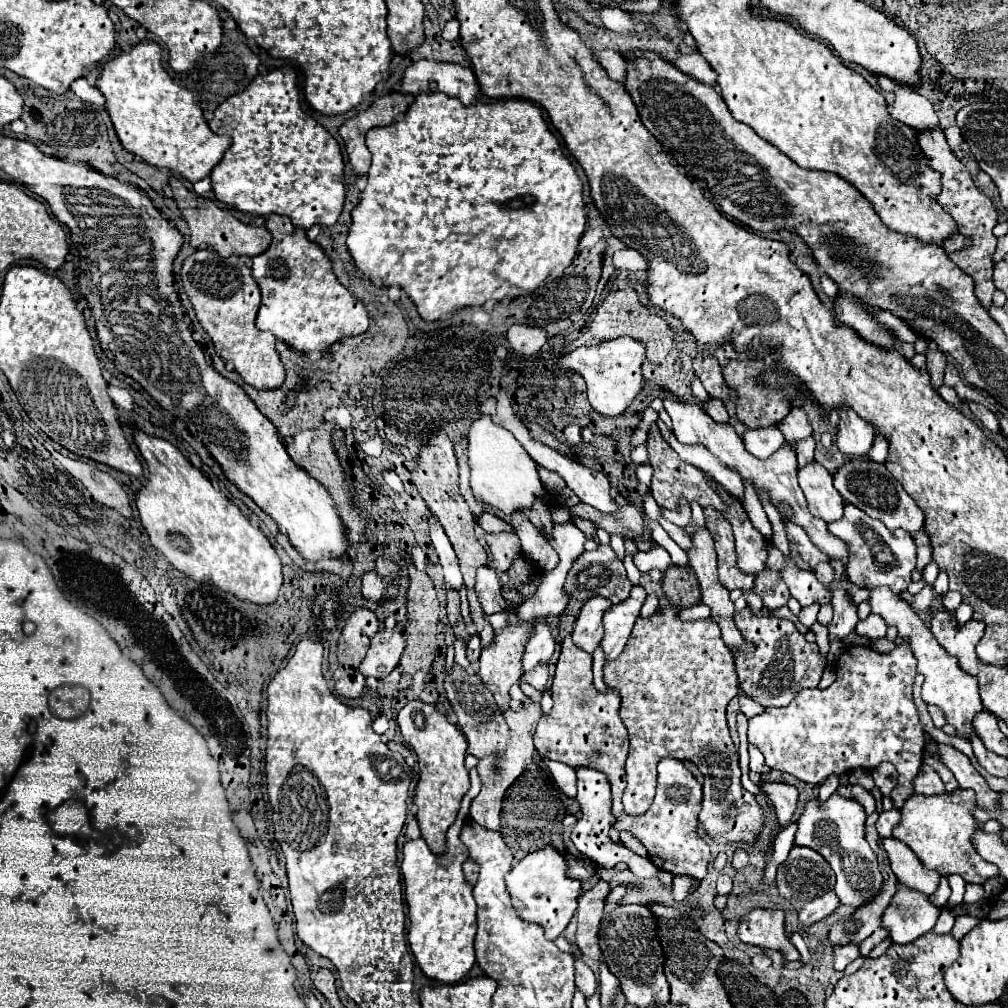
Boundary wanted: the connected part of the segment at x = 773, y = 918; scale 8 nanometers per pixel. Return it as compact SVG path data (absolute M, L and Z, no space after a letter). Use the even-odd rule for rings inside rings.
M751 910L739 926L739 940L759 946L763 950L775 950L785 954L787 960L799 960L797 948L785 934L785 914L781 910Z

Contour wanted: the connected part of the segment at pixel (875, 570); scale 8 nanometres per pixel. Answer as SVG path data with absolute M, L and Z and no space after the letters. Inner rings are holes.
M845 502L843 518L837 522L831 522L827 528L831 534L845 540L851 550L851 560L847 564L847 576L853 584L861 588L863 584L869 584L871 588L889 586L895 594L901 594L907 590L907 586L911 584L911 572L915 566L915 544L913 544L913 538L905 530L889 530L887 526L883 526L883 522L869 518L865 512L861 512L849 502ZM879 552L889 552L893 556L893 562L889 564L877 562Z

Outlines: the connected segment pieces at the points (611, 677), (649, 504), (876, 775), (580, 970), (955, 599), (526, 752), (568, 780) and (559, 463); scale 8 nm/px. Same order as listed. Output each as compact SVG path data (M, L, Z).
M661 606L651 618L639 618L635 622L635 628L625 644L625 650L619 654L617 660L605 664L603 676L605 682L611 688L615 688L621 696L621 716L629 730L631 740L627 756L627 788L623 794L625 812L643 814L651 806L657 786L657 764L661 758L671 756L679 760L691 760L705 776L699 822L703 824L707 836L715 842L731 842L744 838L745 842L753 844L757 834L763 829L763 814L755 796L741 786L737 748L731 740L725 716L729 700L735 698L741 690L737 682L733 654L721 640L719 626L711 618L681 622L677 618L677 608Z
M651 494L643 496L643 512L645 512L645 518L649 518L653 522L659 520L659 506Z
M879 764L877 768L873 768L873 780L875 786L881 790L883 796L891 796L895 784L897 784L897 768L893 764Z
M575 956L575 962L577 962L577 972L575 972L575 986L577 990L581 990L585 994L585 998L591 998L595 992L597 992L597 978L593 974L591 968L587 968L579 956Z
M949 590L947 594L941 596L941 604L943 604L943 608L947 608L947 610L951 612L951 610L955 610L955 608L961 604L961 594Z
M523 702L523 710L519 712L513 712L513 710L507 710L503 712L505 716L505 722L509 724L513 736L511 736L511 744L507 748L507 752L503 754L503 758L499 762L491 762L489 758L487 760L481 760L477 764L477 772L481 776L481 792L477 794L477 798L473 798L471 802L471 812L469 816L485 826L485 828L491 828L491 830L499 830L501 826L501 802L503 802L503 796L505 796L505 790L519 778L519 774L525 770L525 762L535 754L535 744L533 744L533 734L535 734L535 724L539 722L541 718L541 708L535 704L535 702Z
M545 756L543 760L545 760L545 764L549 766L551 776L553 776L555 784L559 786L559 790L565 792L567 796L575 798L575 794L577 794L577 786L575 786L575 770L569 768L567 764L561 764L561 762L551 760L549 756Z
M513 412L503 414L503 422L499 420L499 424L503 424L507 430L511 430L511 432L515 434L515 438L521 442L521 446L527 450L527 454L529 454L539 466L557 472L557 474L565 480L565 484L567 484L585 504L591 504L593 508L597 508L599 512L605 512L605 514L615 514L615 512L617 512L617 506L619 506L619 504L611 498L611 484L609 484L609 478L607 478L603 472L591 470L591 468L587 468L587 466L583 466L583 464L579 464L579 462L575 462L575 460L559 454L557 450L553 450L553 448L549 448L549 446L545 446L545 444L539 444L537 440L533 440L533 438L529 436L527 426L525 426Z

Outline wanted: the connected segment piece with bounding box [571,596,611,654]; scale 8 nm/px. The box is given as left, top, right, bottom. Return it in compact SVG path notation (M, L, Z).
M595 596L595 598L587 600L585 606L581 608L581 614L575 622L571 636L573 636L573 642L589 654L593 654L597 650L597 646L601 644L601 638L603 638L601 616L609 608L611 608L611 600L607 600L603 596Z

